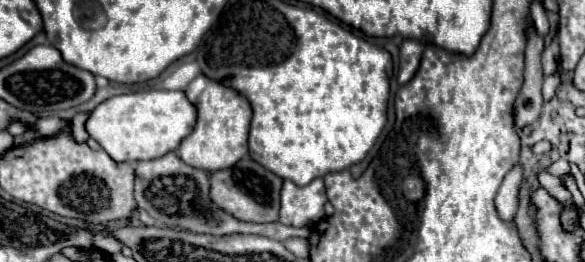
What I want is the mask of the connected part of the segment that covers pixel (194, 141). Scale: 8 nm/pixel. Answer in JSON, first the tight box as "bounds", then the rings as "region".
{"bounds":[176,76,252,172],"region":[[[206,76],[194,78],[186,88],[188,100],[198,110],[198,120],[194,126],[194,132],[186,136],[176,154],[194,168],[206,170],[206,172],[218,172],[220,168],[232,168],[236,160],[242,160],[242,156],[248,152],[248,130],[250,130],[250,118],[252,110],[244,96],[240,96],[236,90],[226,88],[214,80],[208,80]]]}

